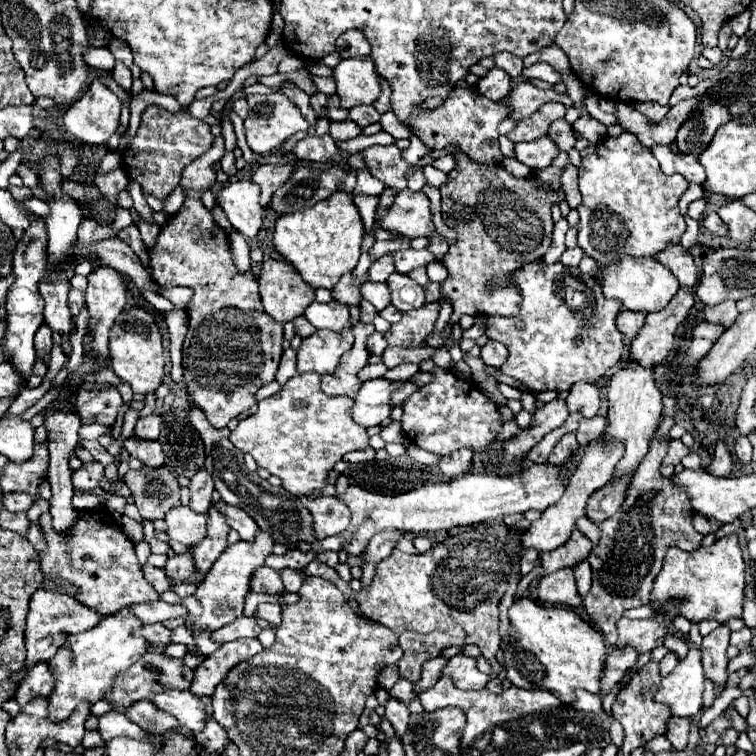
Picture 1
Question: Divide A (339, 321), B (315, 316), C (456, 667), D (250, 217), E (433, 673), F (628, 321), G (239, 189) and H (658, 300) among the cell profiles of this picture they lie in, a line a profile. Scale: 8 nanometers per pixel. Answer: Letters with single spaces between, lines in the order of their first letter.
A B
C
D G
E
F
H

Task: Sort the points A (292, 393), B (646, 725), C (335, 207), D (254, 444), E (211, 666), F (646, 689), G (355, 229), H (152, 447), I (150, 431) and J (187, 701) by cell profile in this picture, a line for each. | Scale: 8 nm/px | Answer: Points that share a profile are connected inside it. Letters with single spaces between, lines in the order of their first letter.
A D
B F
C G
E
H
I
J

